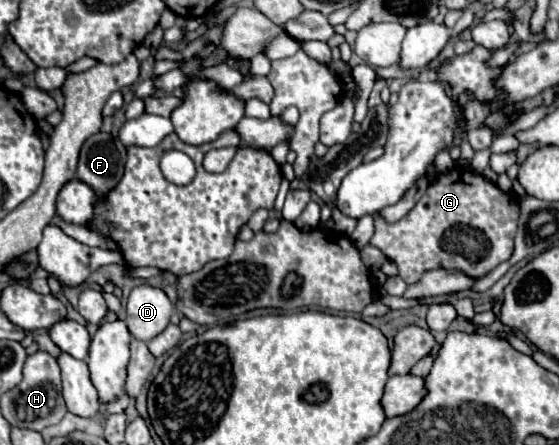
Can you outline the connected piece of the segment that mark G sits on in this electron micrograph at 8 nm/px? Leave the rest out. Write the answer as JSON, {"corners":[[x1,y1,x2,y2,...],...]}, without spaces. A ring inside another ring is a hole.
{"corners":[[453,168,441,174,427,188,423,198,415,204,415,208,399,222,387,224,383,222,381,216,375,216,375,234,369,244,379,248,391,262,397,264,399,276,407,284,417,282,423,272,435,270,435,268,459,270,465,276,479,280,479,278,485,278,497,264,511,258,517,220,519,220,519,204,511,196,503,194,495,184,491,184,479,174,473,174,471,170]]}

